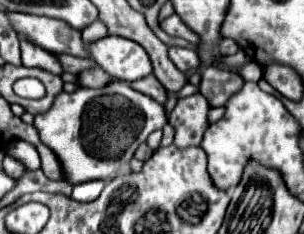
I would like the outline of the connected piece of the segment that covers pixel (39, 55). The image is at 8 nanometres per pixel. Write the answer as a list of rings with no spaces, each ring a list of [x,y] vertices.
[[[20,40],[20,44],[22,44],[22,66],[40,68],[40,70],[46,70],[52,74],[62,74],[62,68],[54,54],[46,52],[44,48],[32,46],[30,42],[24,42],[24,40]]]

